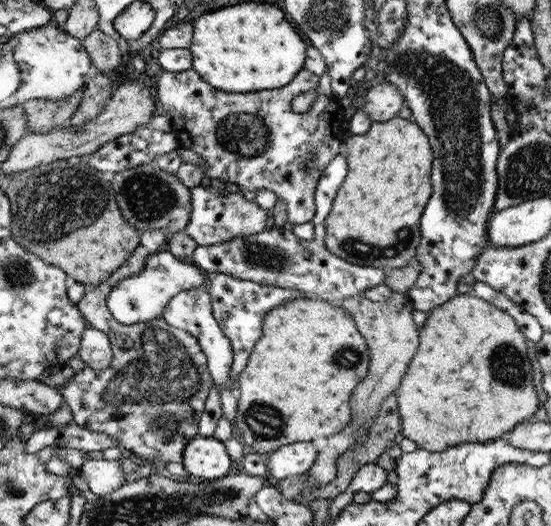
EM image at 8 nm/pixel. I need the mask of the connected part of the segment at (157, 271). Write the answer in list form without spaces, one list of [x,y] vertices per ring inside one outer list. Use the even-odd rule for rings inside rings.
[[[168,250],[157,251],[147,258],[142,272],[120,280],[109,292],[106,301],[110,314],[125,325],[150,325],[162,317],[164,308],[179,292],[192,288],[207,288],[208,272],[193,262],[180,261]]]

